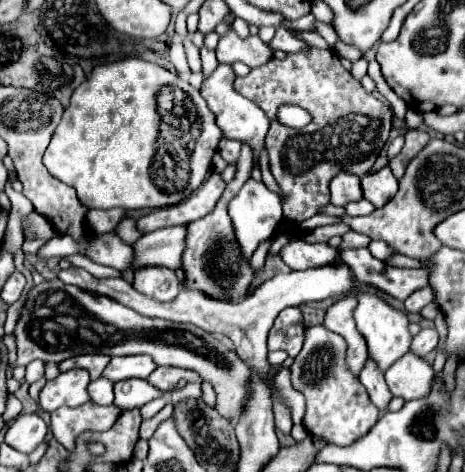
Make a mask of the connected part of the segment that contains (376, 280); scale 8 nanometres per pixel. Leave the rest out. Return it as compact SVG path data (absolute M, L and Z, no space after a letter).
M353 248L353 250L341 250L341 260L349 264L355 278L361 284L375 286L377 290L397 298L405 300L415 290L427 286L427 272L423 268L395 268L389 266L377 258L371 256L367 248Z

